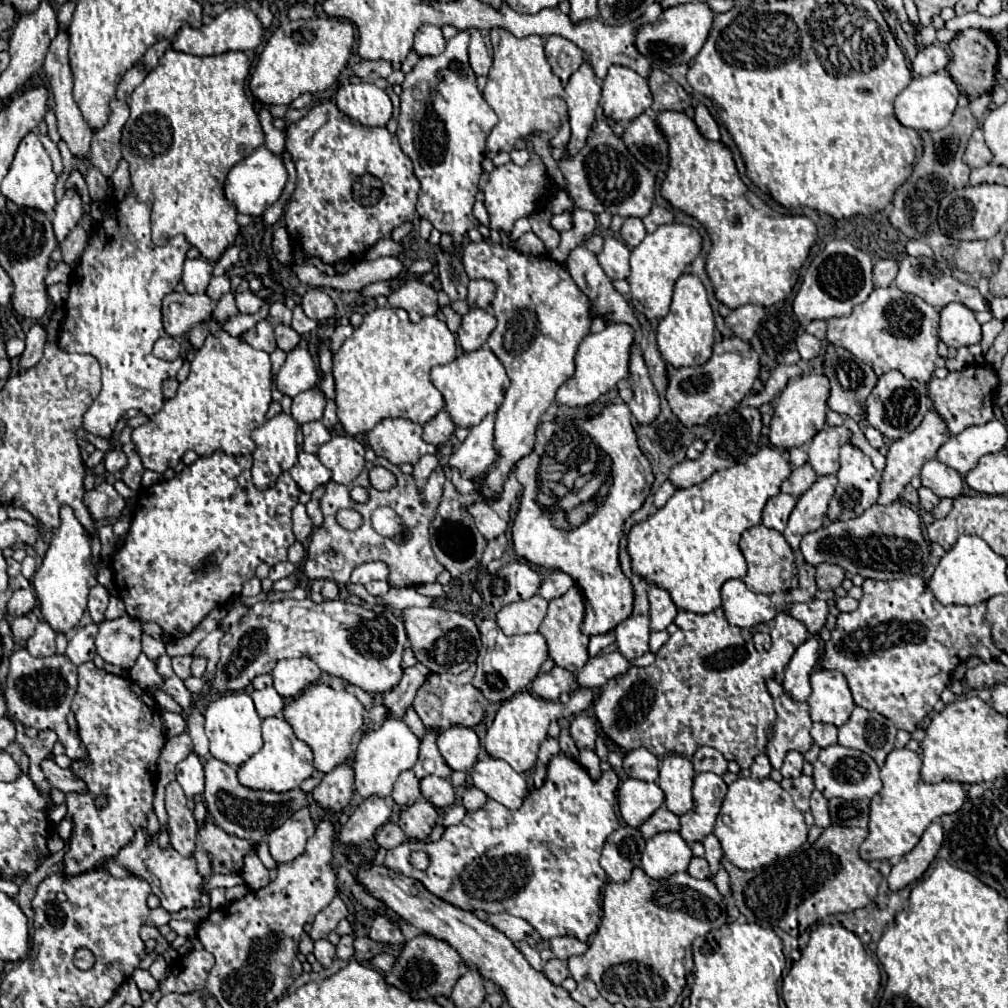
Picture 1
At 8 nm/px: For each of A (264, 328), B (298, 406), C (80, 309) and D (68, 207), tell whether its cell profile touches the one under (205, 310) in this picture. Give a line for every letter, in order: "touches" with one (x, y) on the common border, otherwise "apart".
A: apart
B: apart
C: touches (161, 311)
D: apart

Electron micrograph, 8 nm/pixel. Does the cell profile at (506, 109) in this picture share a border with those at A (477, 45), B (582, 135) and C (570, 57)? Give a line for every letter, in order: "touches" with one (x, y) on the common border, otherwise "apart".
A: touches (490, 66)
B: touches (566, 103)
C: touches (549, 64)

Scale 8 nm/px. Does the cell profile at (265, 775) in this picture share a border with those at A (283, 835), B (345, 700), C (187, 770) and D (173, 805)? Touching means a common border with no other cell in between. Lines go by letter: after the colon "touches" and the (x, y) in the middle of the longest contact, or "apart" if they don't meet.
A: apart
B: touches (300, 740)
C: apart
D: apart

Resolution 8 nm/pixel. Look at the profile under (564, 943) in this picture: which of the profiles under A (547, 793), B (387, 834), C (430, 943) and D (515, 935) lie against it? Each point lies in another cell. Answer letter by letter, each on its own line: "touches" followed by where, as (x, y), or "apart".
A: touches (569, 935)
B: apart
C: apart
D: apart

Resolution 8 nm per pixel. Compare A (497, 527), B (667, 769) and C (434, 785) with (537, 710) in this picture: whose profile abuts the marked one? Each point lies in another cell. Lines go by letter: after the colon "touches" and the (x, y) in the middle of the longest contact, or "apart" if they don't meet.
A: apart
B: apart
C: apart

